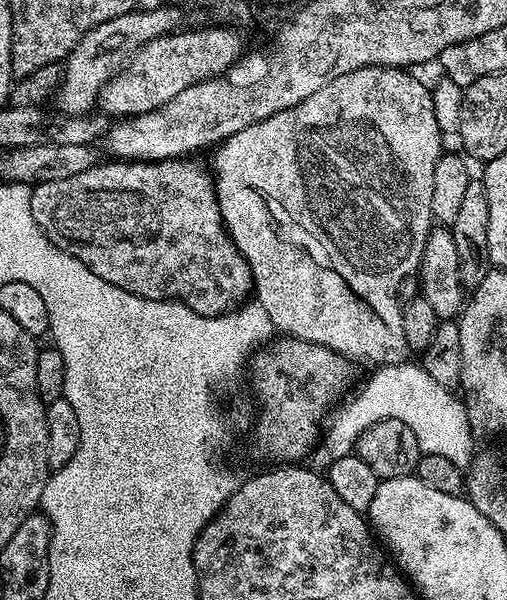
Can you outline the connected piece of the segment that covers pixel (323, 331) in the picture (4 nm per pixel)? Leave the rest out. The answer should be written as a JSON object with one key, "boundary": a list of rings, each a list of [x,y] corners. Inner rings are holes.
{"boundary":[[[362,67],[329,81],[323,89],[318,89],[317,93],[306,97],[299,104],[293,105],[292,108],[279,111],[267,120],[258,121],[257,124],[250,125],[239,133],[233,133],[232,136],[214,148],[213,182],[215,191],[231,191],[231,183],[255,183],[255,187],[259,187],[259,191],[267,191],[267,195],[271,195],[271,199],[279,199],[279,203],[283,203],[283,207],[287,207],[287,211],[291,211],[291,215],[295,215],[295,219],[299,219],[299,223],[303,223],[303,227],[311,227],[311,231],[315,231],[315,235],[319,235],[319,239],[323,239],[323,243],[327,243],[327,247],[331,247],[331,259],[335,259],[335,267],[339,267],[339,271],[343,271],[343,275],[341,273],[331,275],[329,271],[325,271],[325,279],[319,271],[319,277],[317,277],[317,267],[315,269],[307,267],[311,263],[305,263],[307,261],[307,259],[303,259],[305,255],[295,253],[295,249],[289,249],[287,245],[279,247],[279,239],[275,237],[275,233],[271,233],[267,213],[263,211],[265,207],[255,191],[237,189],[237,195],[233,195],[233,197],[231,195],[229,197],[215,195],[219,202],[219,212],[227,234],[231,236],[231,240],[235,242],[237,249],[243,254],[247,264],[251,266],[253,291],[257,296],[257,302],[263,306],[265,313],[269,313],[269,321],[275,327],[276,332],[292,339],[309,341],[313,345],[325,345],[325,349],[333,349],[356,364],[387,365],[401,363],[408,358],[405,333],[401,329],[403,308],[398,301],[397,289],[402,280],[407,276],[414,276],[418,272],[419,262],[425,253],[425,243],[433,226],[431,218],[433,172],[437,169],[437,161],[444,150],[443,142],[445,142],[445,136],[438,129],[437,116],[431,97],[432,88],[428,84],[423,84],[410,70],[402,67]]]}

